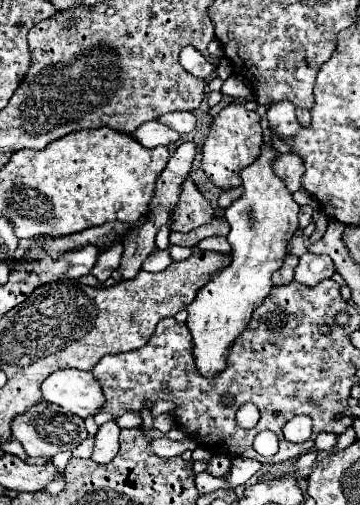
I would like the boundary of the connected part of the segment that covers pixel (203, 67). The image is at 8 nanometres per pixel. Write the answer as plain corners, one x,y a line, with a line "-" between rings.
189,49
189,51
181,51
181,65
189,71
189,73
193,73
195,77
203,77
203,79
207,79
213,71
215,71
215,67
213,67
213,63
209,63
199,51
195,51
195,49

